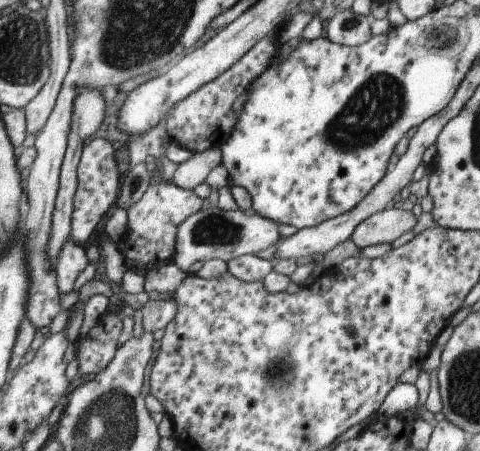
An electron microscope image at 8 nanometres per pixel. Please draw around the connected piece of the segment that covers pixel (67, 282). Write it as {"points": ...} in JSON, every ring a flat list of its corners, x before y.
{"points":[[72,239,64,242,56,262,56,280,58,292,69,294,74,290,74,284,79,274,90,264,86,256,86,247,77,245]]}

